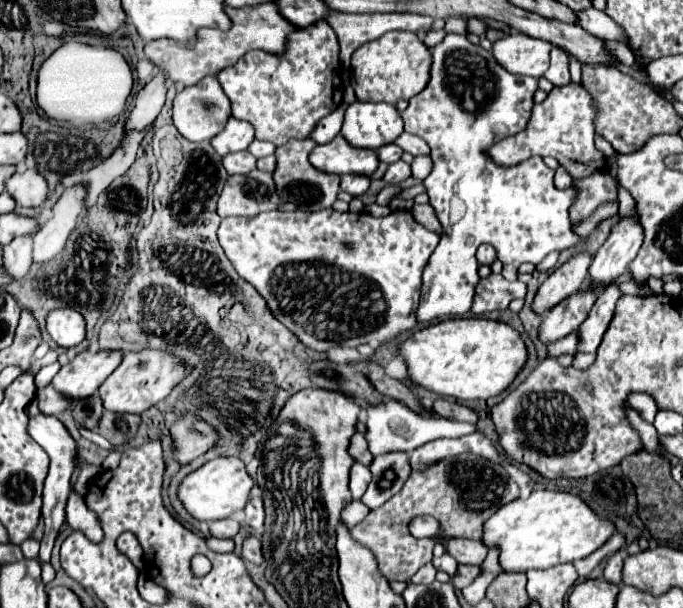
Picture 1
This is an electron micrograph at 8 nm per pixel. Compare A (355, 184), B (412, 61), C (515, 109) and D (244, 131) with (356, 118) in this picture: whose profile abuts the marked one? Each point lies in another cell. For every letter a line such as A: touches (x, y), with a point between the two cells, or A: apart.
A: apart
B: touches (376, 102)
C: touches (402, 122)
D: apart

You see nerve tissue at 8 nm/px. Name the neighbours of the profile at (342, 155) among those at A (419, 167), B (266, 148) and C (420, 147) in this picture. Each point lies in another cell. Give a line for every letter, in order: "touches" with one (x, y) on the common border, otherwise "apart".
A: apart
B: apart
C: apart

